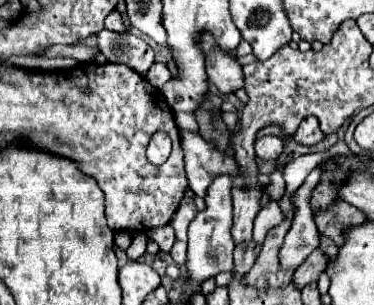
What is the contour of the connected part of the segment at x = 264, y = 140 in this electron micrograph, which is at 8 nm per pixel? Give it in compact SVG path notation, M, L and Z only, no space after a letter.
M261 137L255 141L255 155L259 159L277 159L283 153L283 141L279 137Z

